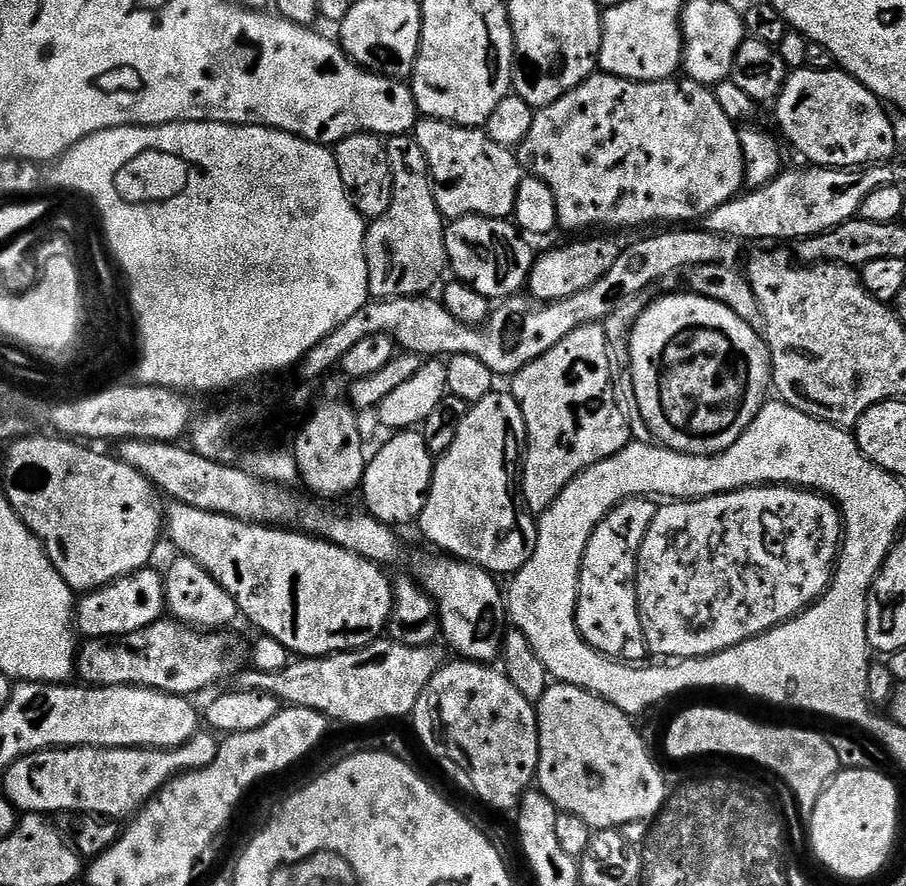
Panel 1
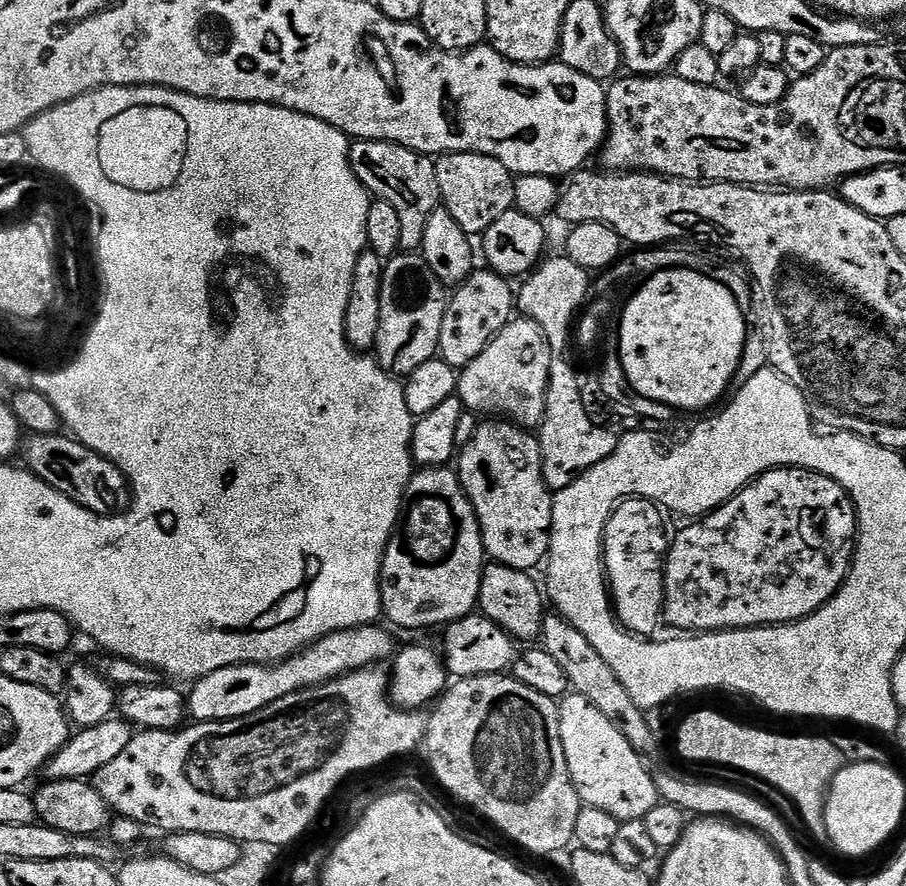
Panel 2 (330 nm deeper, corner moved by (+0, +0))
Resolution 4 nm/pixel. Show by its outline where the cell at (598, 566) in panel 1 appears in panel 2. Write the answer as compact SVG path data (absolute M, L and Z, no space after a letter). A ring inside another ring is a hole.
M628 497L617 505L607 520L604 540L601 544L604 553L605 575L608 577L608 590L612 601L612 610L620 625L634 636L652 638L662 628L664 614L664 571L667 550L670 546L662 522L661 509L651 500L640 497Z

